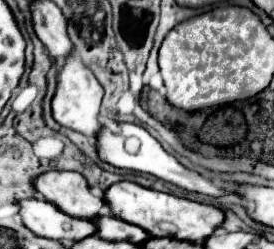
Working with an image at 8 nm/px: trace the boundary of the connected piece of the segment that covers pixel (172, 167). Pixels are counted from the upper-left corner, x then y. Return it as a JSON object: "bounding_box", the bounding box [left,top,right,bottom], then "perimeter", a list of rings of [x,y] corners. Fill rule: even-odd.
{"bounding_box":[97,123,235,197],"perimeter":[[[123,123],[121,125],[121,135],[111,135],[107,129],[101,129],[101,135],[97,139],[99,145],[99,155],[103,161],[121,167],[121,169],[131,169],[131,171],[139,171],[139,173],[149,173],[155,175],[167,183],[173,183],[181,189],[187,191],[195,191],[195,193],[205,193],[211,197],[223,197],[223,195],[235,195],[223,187],[219,187],[213,179],[207,179],[203,175],[199,175],[197,171],[191,171],[187,167],[183,167],[171,153],[167,153],[161,143],[149,135],[147,129],[143,129],[141,125],[133,125],[133,123]]]}

